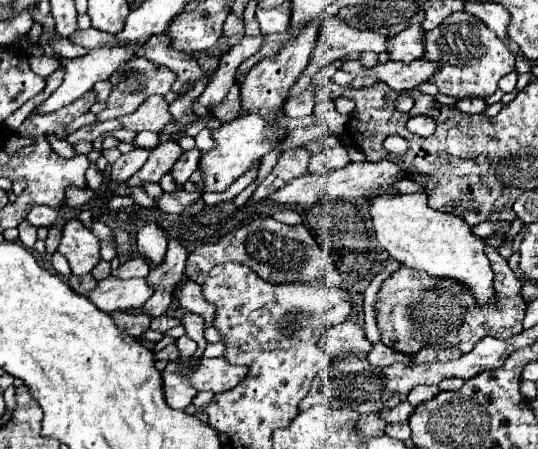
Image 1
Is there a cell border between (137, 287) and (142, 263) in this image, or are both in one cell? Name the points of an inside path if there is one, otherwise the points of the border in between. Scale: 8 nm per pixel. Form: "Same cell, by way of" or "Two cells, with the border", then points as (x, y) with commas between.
Two cells, with the border (109, 277), (121, 278), (122, 280), (127, 280), (135, 277), (148, 277)

